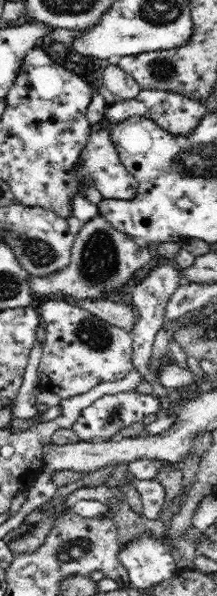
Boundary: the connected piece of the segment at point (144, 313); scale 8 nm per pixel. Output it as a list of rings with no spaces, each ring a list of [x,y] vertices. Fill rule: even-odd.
[[[165,260],[164,264],[160,263],[159,266],[153,268],[147,274],[147,277],[140,280],[133,288],[131,296],[131,300],[133,300],[132,306],[135,307],[139,320],[137,320],[129,332],[132,335],[132,365],[138,370],[139,375],[152,385],[156,385],[157,379],[156,372],[149,367],[154,340],[158,330],[166,325],[164,320],[166,304],[169,302],[173,292],[181,286],[181,282],[178,267],[173,262]]]

